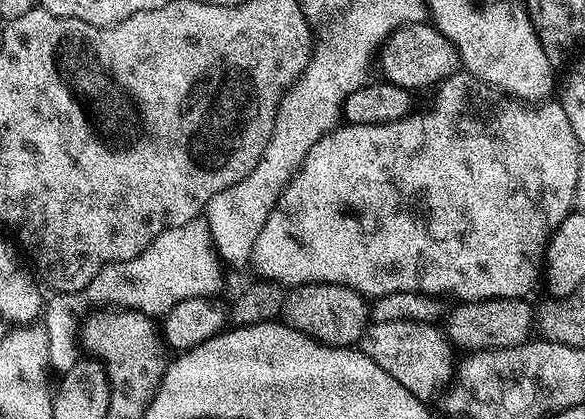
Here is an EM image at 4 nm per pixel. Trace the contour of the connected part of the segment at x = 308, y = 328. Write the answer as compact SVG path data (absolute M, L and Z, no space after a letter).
M297 284L283 297L282 323L331 348L358 345L369 323L369 304L360 292L340 284Z

